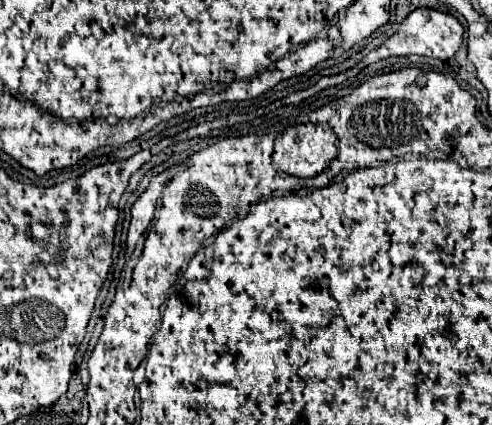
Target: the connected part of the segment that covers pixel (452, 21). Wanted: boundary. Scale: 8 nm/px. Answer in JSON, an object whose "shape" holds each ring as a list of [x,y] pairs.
{"shape":[[[416,8],[400,24],[398,31],[388,38],[380,48],[371,51],[363,61],[364,64],[367,64],[370,61],[371,63],[377,62],[390,56],[408,56],[408,54],[420,54],[420,56],[428,56],[428,58],[446,60],[446,58],[450,58],[450,56],[454,56],[458,52],[458,48],[462,44],[462,36],[464,36],[464,28],[454,16],[444,14],[440,10],[432,10],[432,8]]]}

